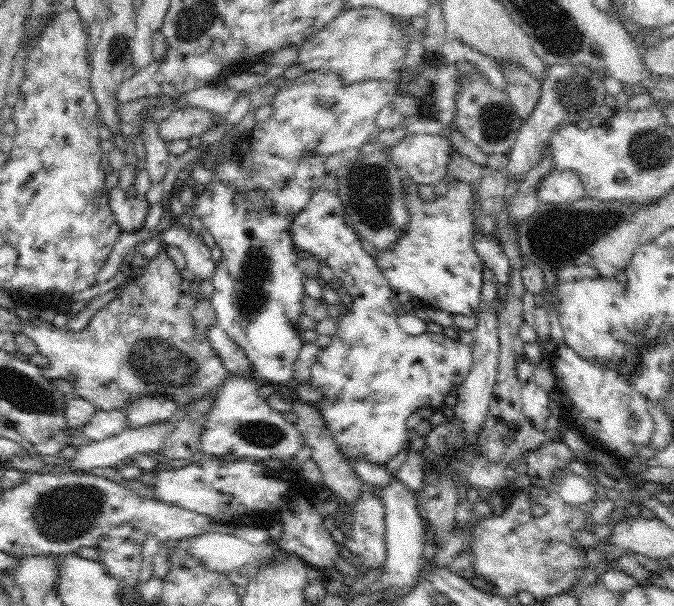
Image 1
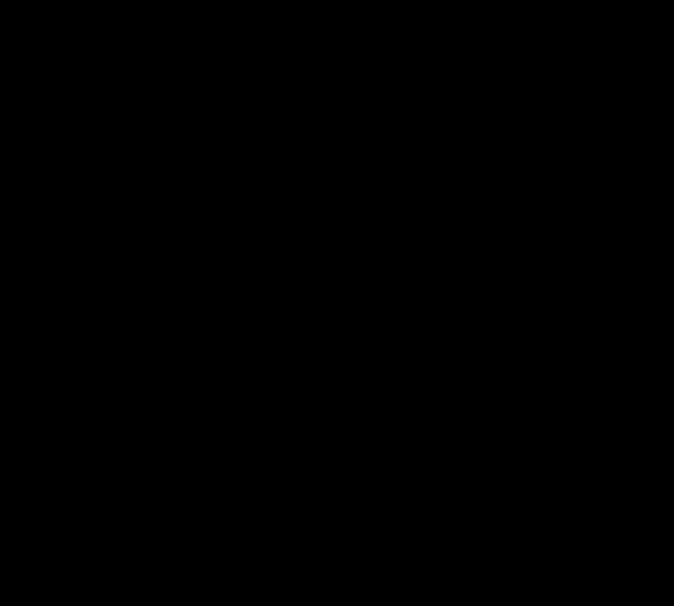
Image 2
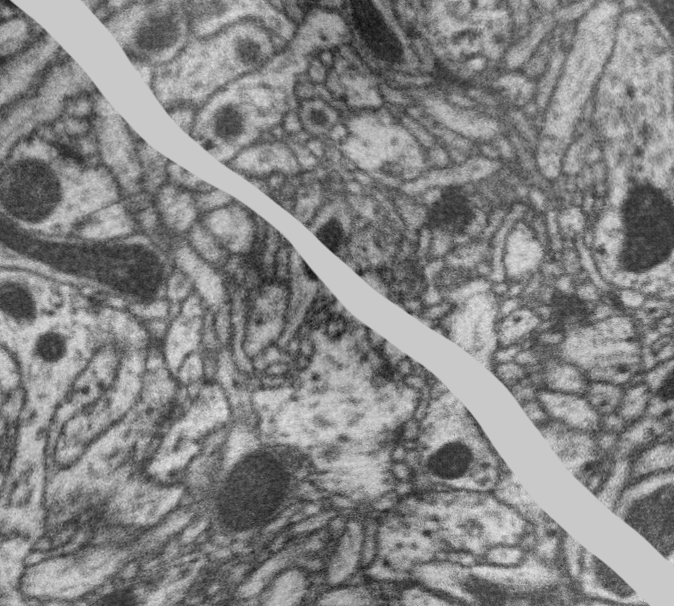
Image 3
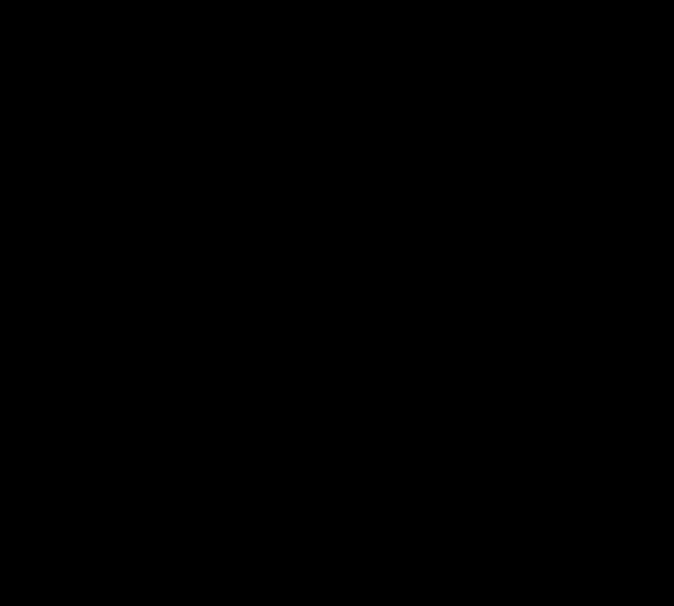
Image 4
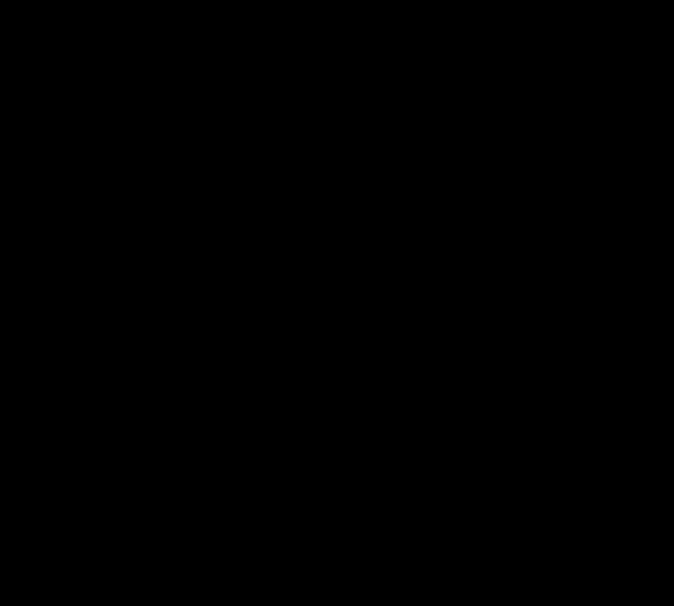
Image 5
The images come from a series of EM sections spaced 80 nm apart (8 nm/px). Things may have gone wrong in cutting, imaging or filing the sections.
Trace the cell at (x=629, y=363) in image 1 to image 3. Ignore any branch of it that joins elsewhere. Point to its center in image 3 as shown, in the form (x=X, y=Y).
(x=48, y=325)

